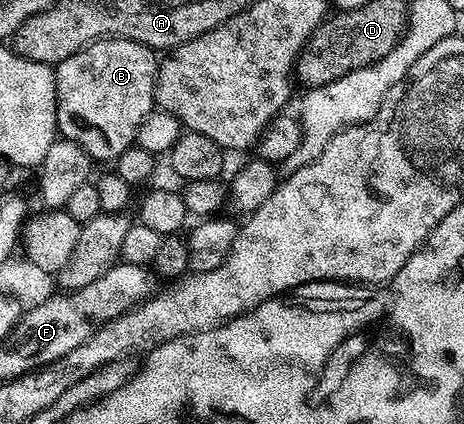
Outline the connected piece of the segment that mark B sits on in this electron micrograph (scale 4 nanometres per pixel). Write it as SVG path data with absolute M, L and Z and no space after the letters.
M117 38L96 40L87 48L72 54L72 58L64 58L64 62L54 68L54 99L61 139L76 142L89 154L91 161L117 160L120 154L124 154L124 150L137 141L140 122L144 122L144 118L155 111L154 87L159 63L155 49L140 42Z

